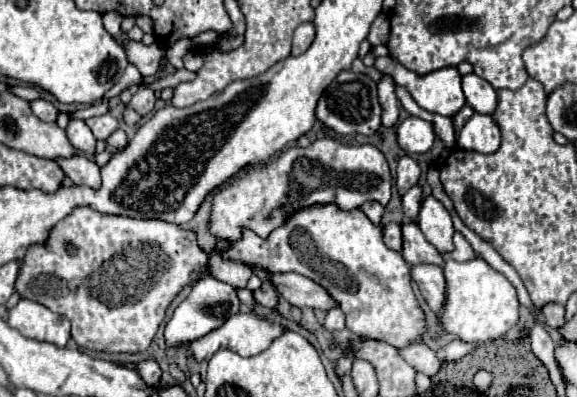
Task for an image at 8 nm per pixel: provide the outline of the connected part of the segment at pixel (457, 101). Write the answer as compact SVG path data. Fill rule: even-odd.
M378 57L376 61L378 61L376 63L378 71L388 73L400 87L404 87L412 95L412 99L422 109L426 109L430 113L440 113L440 115L446 115L446 117L454 117L460 111L460 107L466 103L462 87L460 87L460 73L456 71L456 67L444 67L444 69L438 69L438 71L430 71L426 75L418 75L418 73L408 71L406 67L402 67L392 57Z

